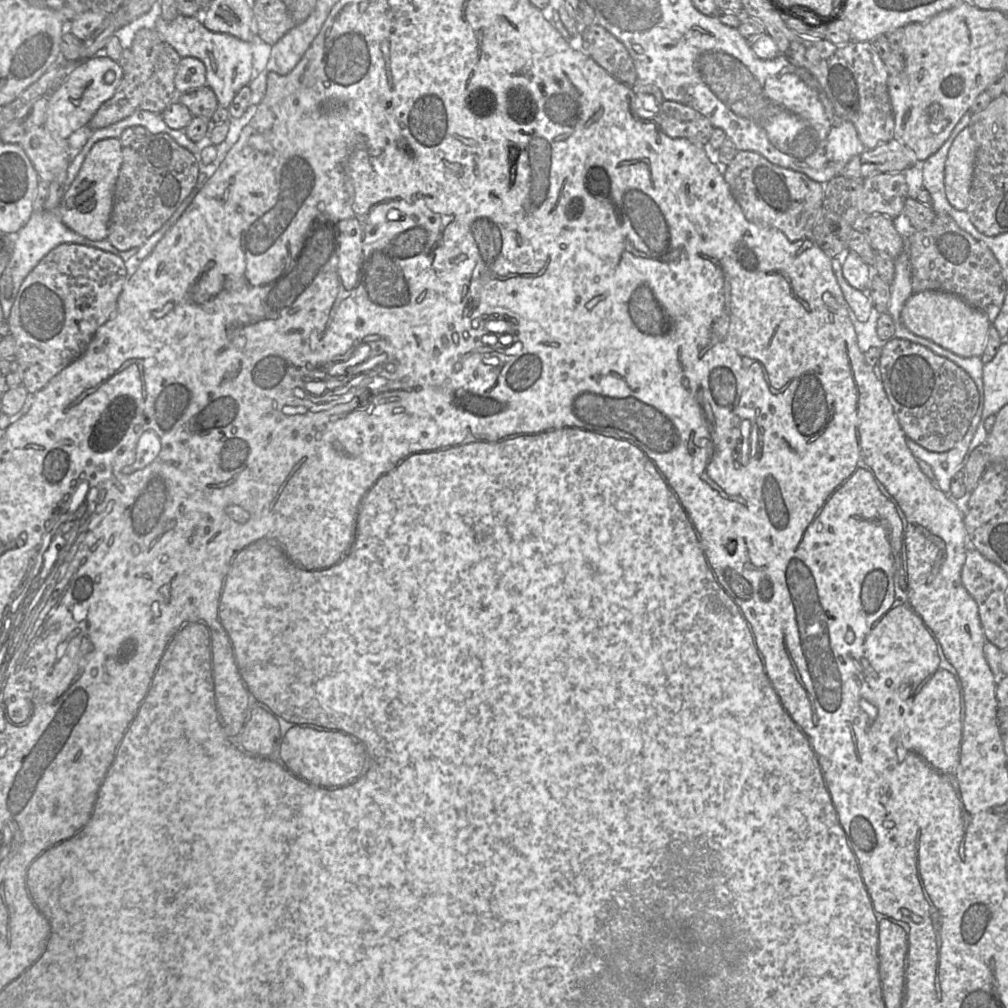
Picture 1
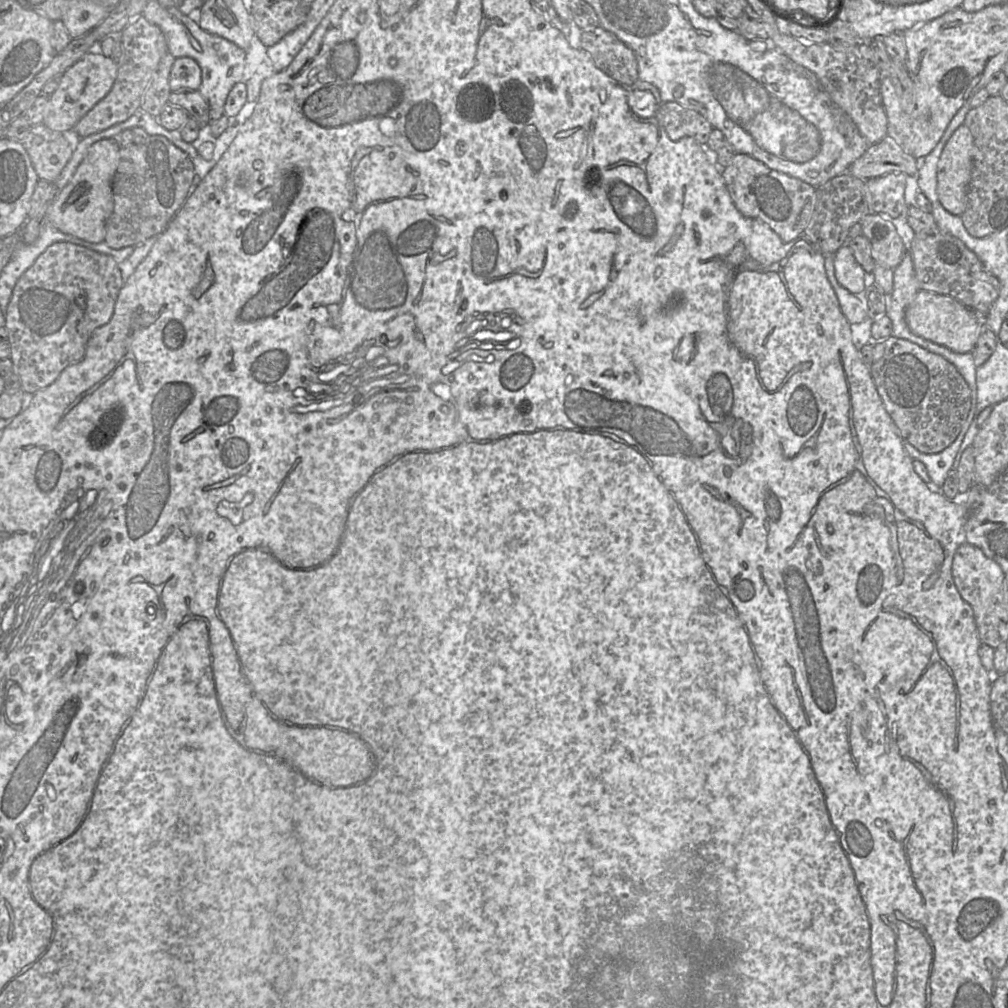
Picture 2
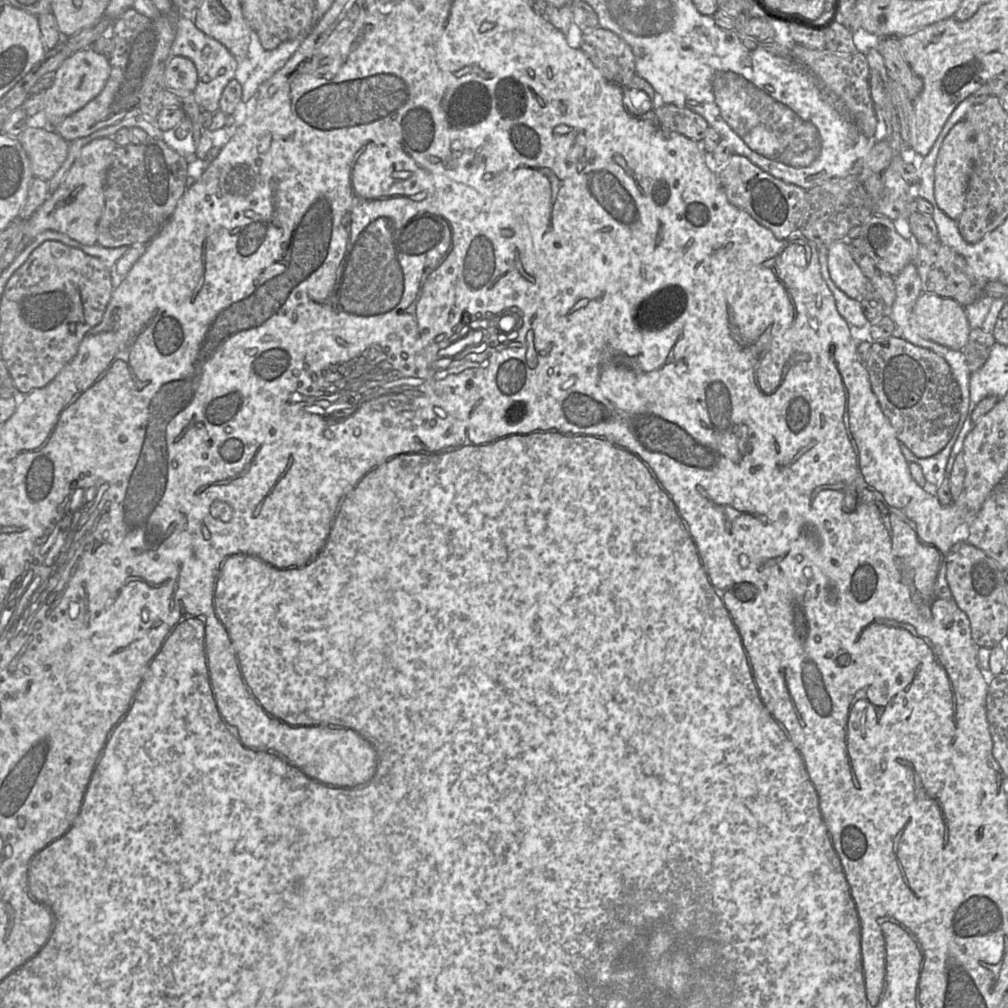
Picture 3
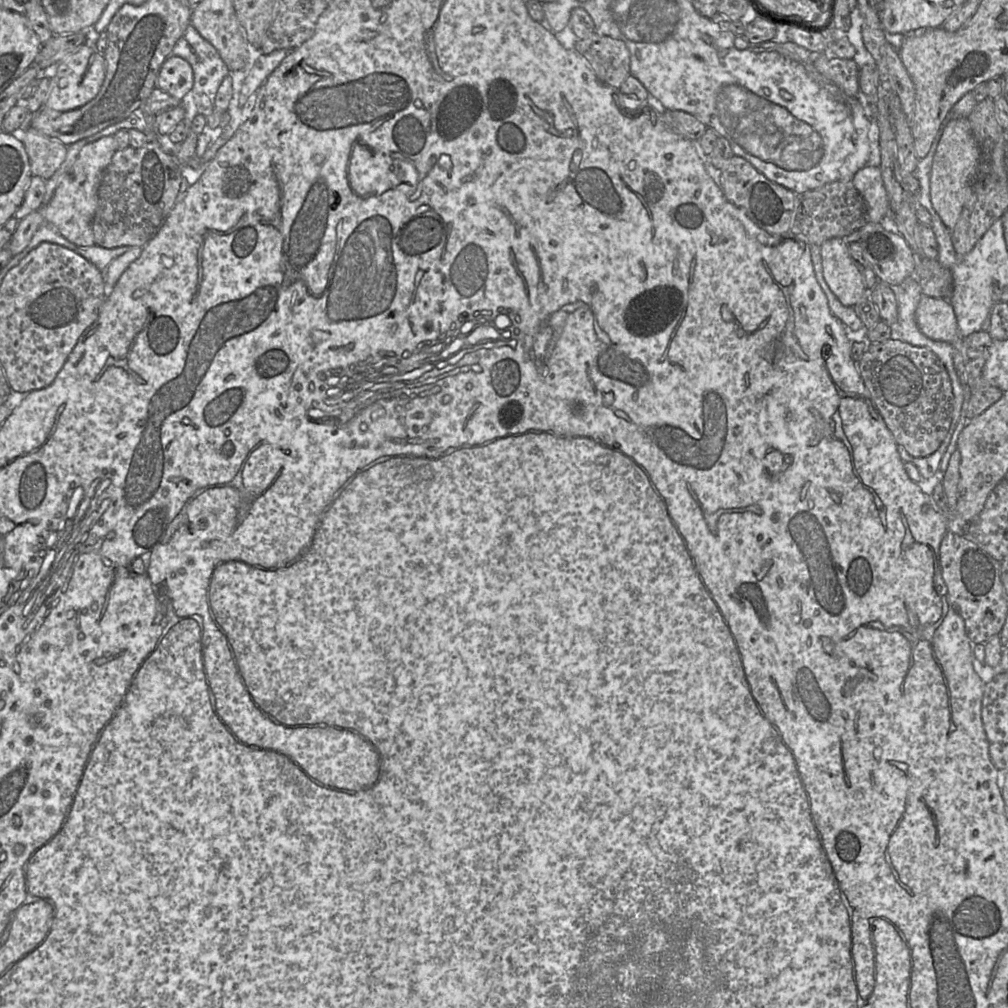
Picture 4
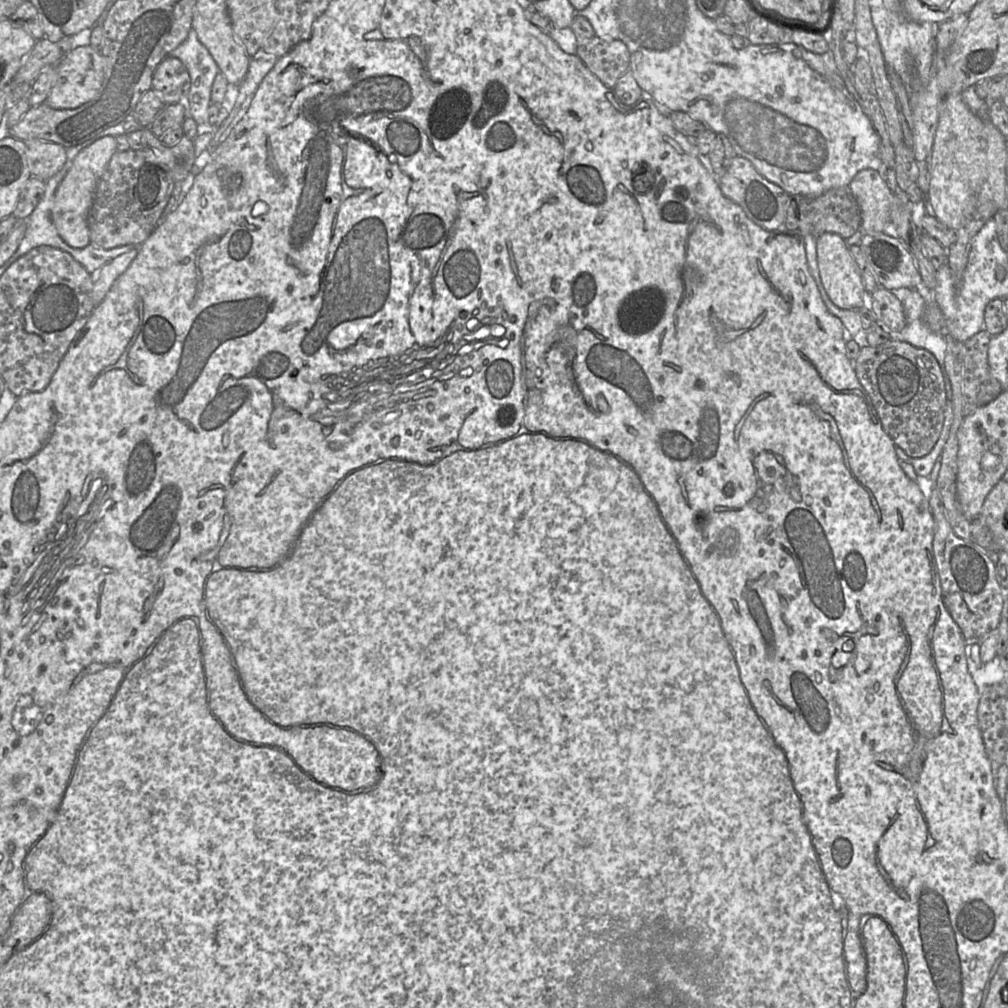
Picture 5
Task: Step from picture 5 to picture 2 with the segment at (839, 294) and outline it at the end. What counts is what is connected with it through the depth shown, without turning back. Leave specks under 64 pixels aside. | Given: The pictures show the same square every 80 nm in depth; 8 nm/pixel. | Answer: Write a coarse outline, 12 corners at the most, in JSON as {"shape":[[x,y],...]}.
{"shape":[[847,245],[834,254],[838,283],[862,295],[873,283]]}

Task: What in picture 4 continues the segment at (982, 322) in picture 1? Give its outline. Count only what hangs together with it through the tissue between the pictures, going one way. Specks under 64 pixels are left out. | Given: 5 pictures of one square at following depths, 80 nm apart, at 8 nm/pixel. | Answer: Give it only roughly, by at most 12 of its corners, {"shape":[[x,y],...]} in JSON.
{"shape":[[923,295],[916,321],[930,339],[961,338],[947,299]]}

